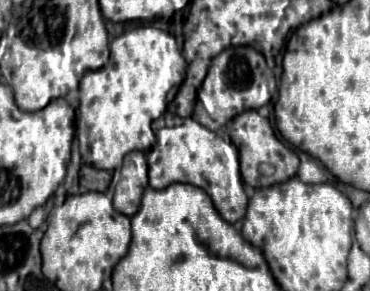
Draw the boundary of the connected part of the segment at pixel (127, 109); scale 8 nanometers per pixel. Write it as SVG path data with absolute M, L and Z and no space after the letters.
M140 26L110 42L110 60L100 70L90 70L80 80L80 103L77 110L76 138L79 142L82 160L100 170L116 170L122 166L122 160L128 152L140 150L148 152L156 144L156 136L152 132L152 122L160 118L166 110L166 96L172 86L182 84L186 74L186 60L178 50L174 36L164 30L152 26Z

